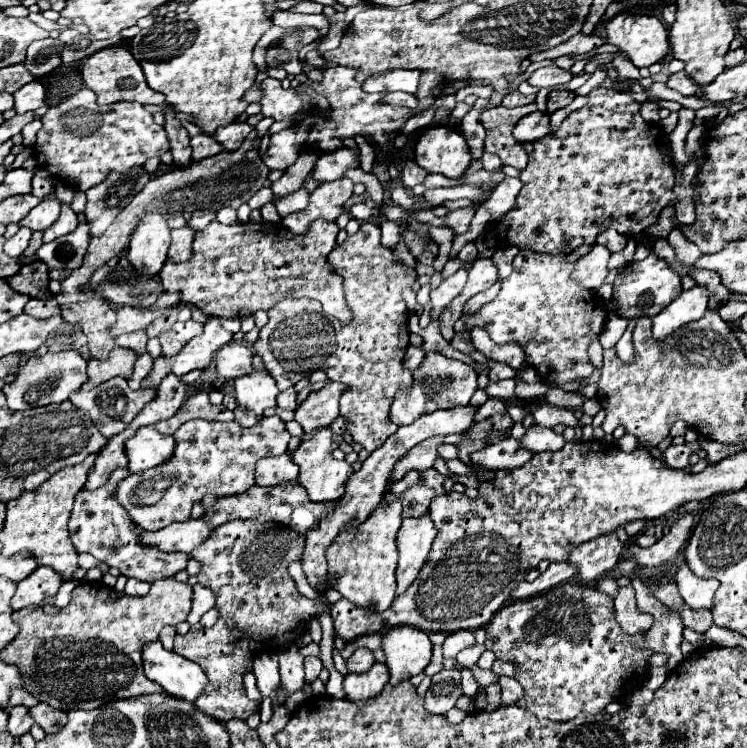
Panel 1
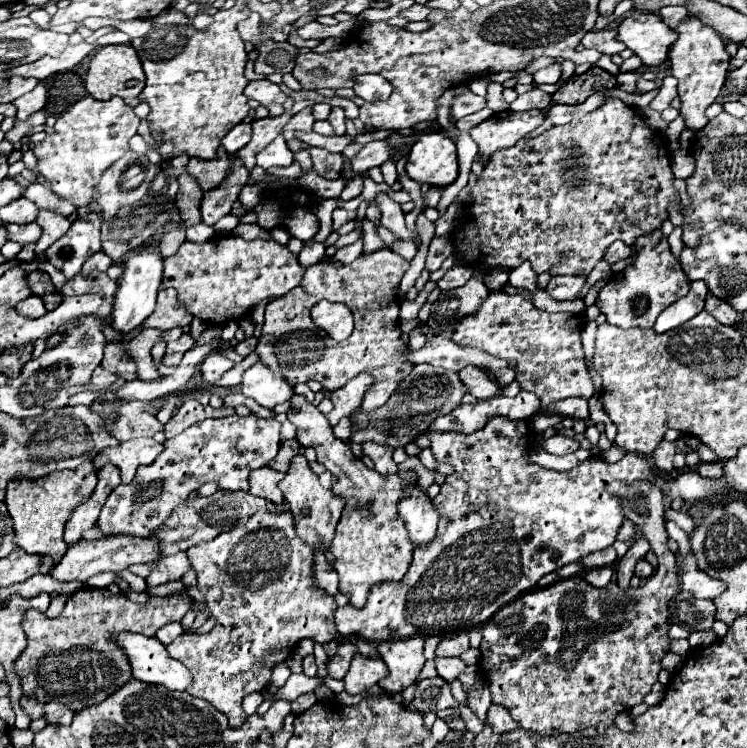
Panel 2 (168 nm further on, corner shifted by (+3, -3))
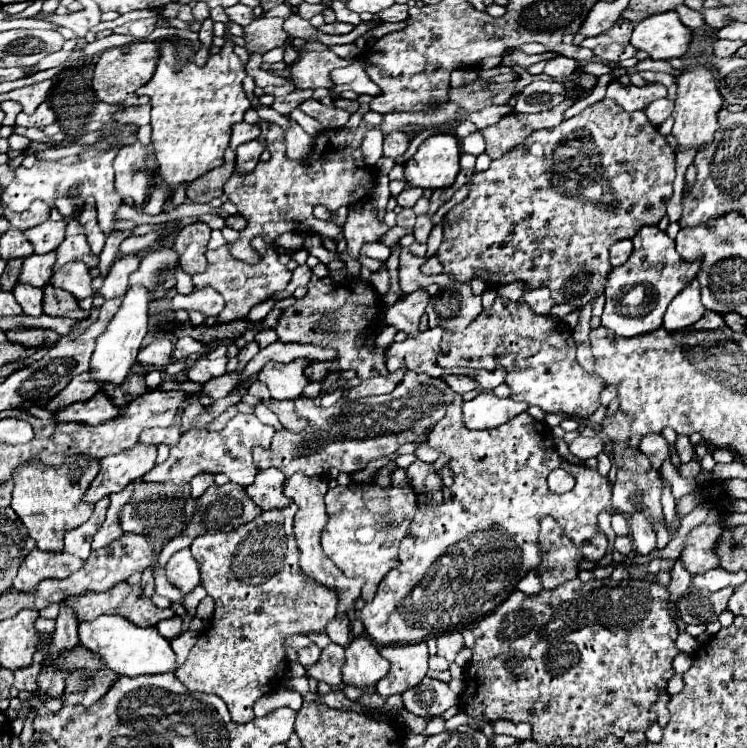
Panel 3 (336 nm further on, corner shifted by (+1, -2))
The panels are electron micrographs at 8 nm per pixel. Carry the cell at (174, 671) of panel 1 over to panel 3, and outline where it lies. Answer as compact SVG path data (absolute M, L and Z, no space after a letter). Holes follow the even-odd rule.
M100 616L78 624L80 644L98 654L104 664L122 674L122 676L142 676L142 674L160 674L176 668L176 654L170 648L170 642L158 634L156 628L140 628L122 616Z

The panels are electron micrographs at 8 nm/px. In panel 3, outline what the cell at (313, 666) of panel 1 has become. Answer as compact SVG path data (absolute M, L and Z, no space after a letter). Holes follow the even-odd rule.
M310 644L308 648L298 650L298 662L302 666L312 666L318 660L318 656L320 656L320 648L316 644Z

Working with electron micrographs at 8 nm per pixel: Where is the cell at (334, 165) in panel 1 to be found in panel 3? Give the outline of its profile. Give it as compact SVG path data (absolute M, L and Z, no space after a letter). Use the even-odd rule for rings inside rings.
M392 132L384 138L384 156L398 158L408 150L410 136L406 132Z

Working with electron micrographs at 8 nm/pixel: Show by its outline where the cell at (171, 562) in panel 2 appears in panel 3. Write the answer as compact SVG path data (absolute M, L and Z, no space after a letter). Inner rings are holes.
M190 548L176 552L166 564L166 578L168 582L178 588L182 594L188 594L200 584L200 570L198 562L192 558Z

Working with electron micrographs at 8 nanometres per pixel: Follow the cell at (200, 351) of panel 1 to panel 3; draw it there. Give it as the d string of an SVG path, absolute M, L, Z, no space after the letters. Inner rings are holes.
M98 392L88 402L74 402L70 406L58 408L54 420L56 422L82 422L82 424L96 426L98 422L108 422L116 414L118 414L118 408L112 406L112 400L104 392Z

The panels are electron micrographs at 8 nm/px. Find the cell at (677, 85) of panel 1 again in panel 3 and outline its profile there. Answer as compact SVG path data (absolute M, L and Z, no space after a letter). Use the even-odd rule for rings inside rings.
M662 98L662 100L654 100L644 112L646 112L646 116L648 116L648 122L650 122L654 128L658 128L660 124L664 124L664 120L668 120L672 108L674 108L674 102L668 100L668 98Z

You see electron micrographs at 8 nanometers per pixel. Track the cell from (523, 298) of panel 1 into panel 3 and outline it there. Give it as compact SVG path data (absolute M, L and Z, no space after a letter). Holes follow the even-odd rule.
M496 298L494 306L490 310L484 310L466 330L462 332L446 332L442 336L440 354L438 354L438 366L442 368L482 368L482 366L502 366L506 368L506 386L510 388L512 400L528 402L530 406L540 406L544 412L558 412L564 410L578 418L588 418L600 408L600 392L606 388L606 382L602 382L598 376L592 376L582 370L582 366L576 362L576 344L572 340L570 328L562 324L562 320L550 318L550 316L538 316L534 314L526 304L506 302L502 298Z

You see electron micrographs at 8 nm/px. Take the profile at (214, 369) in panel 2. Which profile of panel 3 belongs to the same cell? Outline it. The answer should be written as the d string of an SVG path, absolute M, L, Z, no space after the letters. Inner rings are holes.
M200 358L196 360L196 364L188 370L188 378L192 382L204 384L212 378L218 378L222 374L226 374L226 358L218 358L218 360L208 360L208 358Z

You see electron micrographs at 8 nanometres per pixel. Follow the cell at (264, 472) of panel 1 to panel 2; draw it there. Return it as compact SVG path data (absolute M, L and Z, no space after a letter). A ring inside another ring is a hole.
M260 467L252 471L250 479L250 493L256 497L264 497L272 503L284 503L284 497L278 489L278 483L284 479L284 473L272 469L272 467Z

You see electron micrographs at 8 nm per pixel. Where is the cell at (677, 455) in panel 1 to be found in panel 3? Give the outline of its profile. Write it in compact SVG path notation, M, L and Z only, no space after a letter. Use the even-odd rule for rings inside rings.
M646 434L638 448L650 458L650 464L654 466L654 470L660 470L664 458L670 456L670 446L660 434Z

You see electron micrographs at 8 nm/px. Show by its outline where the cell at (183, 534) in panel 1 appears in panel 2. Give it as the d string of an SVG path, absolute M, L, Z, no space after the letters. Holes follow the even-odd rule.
M110 535L110 537L104 537L100 541L74 543L72 547L68 547L62 561L52 567L50 575L54 579L60 579L62 583L66 583L66 581L84 583L88 577L92 577L96 573L102 573L102 571L120 573L120 571L128 569L134 563L152 563L152 561L156 561L160 557L162 557L162 547L160 547L160 541L156 537L140 539L136 535Z

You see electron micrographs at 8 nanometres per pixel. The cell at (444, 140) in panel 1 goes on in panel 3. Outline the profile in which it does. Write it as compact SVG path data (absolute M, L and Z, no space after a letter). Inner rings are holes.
M434 134L426 138L416 156L404 164L404 178L418 188L448 188L460 172L460 146L452 134Z

